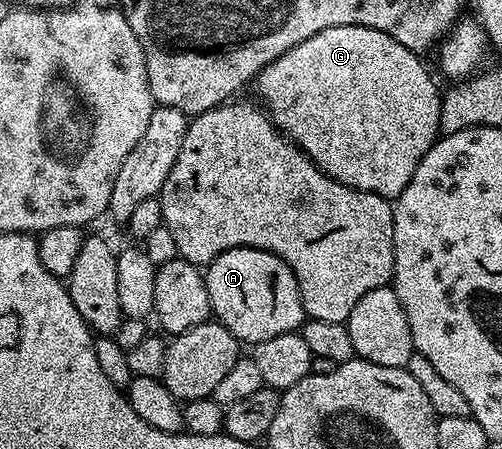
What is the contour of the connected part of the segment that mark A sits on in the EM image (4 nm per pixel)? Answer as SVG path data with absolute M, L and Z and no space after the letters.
M262 249L223 251L204 270L205 286L212 316L246 346L275 339L275 335L295 333L306 320L305 308L295 275L274 253Z

